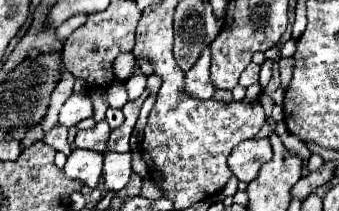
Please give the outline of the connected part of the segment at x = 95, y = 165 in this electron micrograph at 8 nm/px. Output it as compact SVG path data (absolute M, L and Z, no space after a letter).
M76 148L72 156L68 158L64 172L68 178L82 182L88 188L96 188L102 176L104 166L104 154L92 152L92 150L80 150Z

